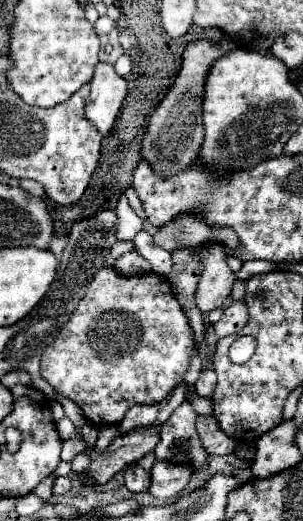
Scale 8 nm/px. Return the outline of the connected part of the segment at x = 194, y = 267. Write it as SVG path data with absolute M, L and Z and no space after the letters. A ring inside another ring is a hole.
M179 249L172 253L172 284L176 288L174 294L183 307L183 313L187 315L191 329L195 331L195 341L201 345L203 315L193 301L193 293L197 289L197 273L201 273L201 265L193 261L193 253L197 253L197 249Z

